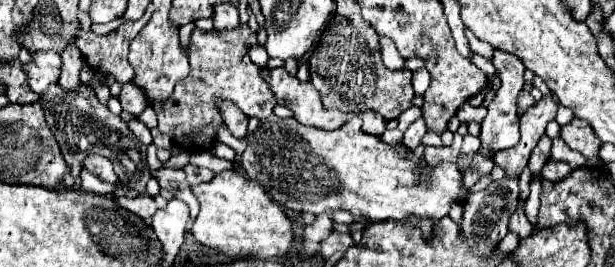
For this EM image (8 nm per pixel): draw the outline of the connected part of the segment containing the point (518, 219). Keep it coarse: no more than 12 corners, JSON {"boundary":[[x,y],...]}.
{"boundary":[[520,201],[518,209],[510,217],[510,231],[528,237],[534,231],[524,213],[526,201]]}

